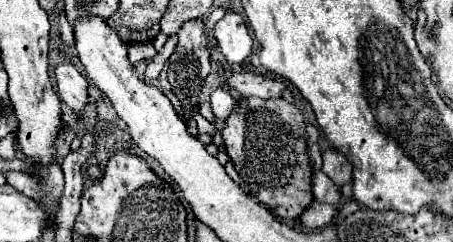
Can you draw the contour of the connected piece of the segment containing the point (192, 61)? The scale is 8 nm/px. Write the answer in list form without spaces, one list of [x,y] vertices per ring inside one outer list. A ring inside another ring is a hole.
[[[194,19],[194,21],[186,21],[186,25],[182,25],[182,29],[178,31],[178,45],[174,49],[174,53],[170,55],[168,59],[168,79],[172,83],[172,91],[174,95],[180,99],[182,107],[188,111],[188,131],[192,135],[198,135],[198,129],[196,129],[196,123],[192,121],[192,113],[190,109],[192,107],[198,107],[198,95],[200,95],[200,89],[202,89],[202,81],[206,79],[210,71],[210,55],[208,55],[208,49],[206,49],[206,37],[204,37],[204,23],[200,23],[200,19]]]

